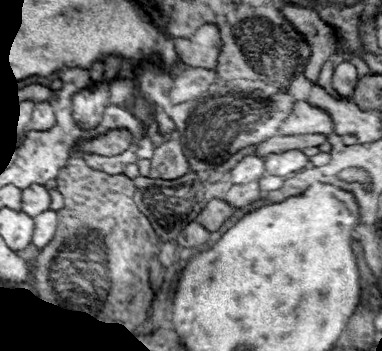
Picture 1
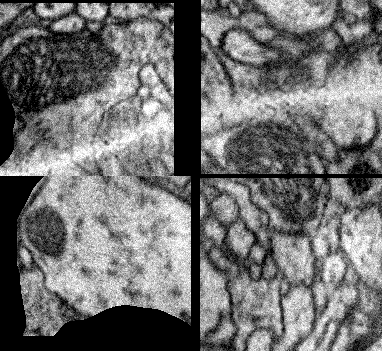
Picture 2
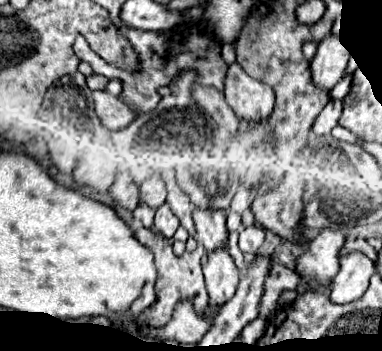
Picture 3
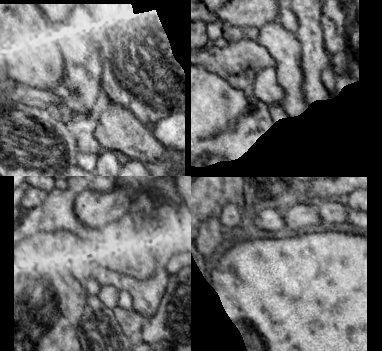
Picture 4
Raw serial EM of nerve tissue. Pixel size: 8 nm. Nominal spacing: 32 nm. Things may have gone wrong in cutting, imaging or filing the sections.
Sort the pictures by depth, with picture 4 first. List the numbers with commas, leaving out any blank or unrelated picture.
4, 2, 3, 1

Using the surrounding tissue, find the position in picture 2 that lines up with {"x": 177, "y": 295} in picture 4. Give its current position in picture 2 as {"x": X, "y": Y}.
{"x": 257, "y": 130}

